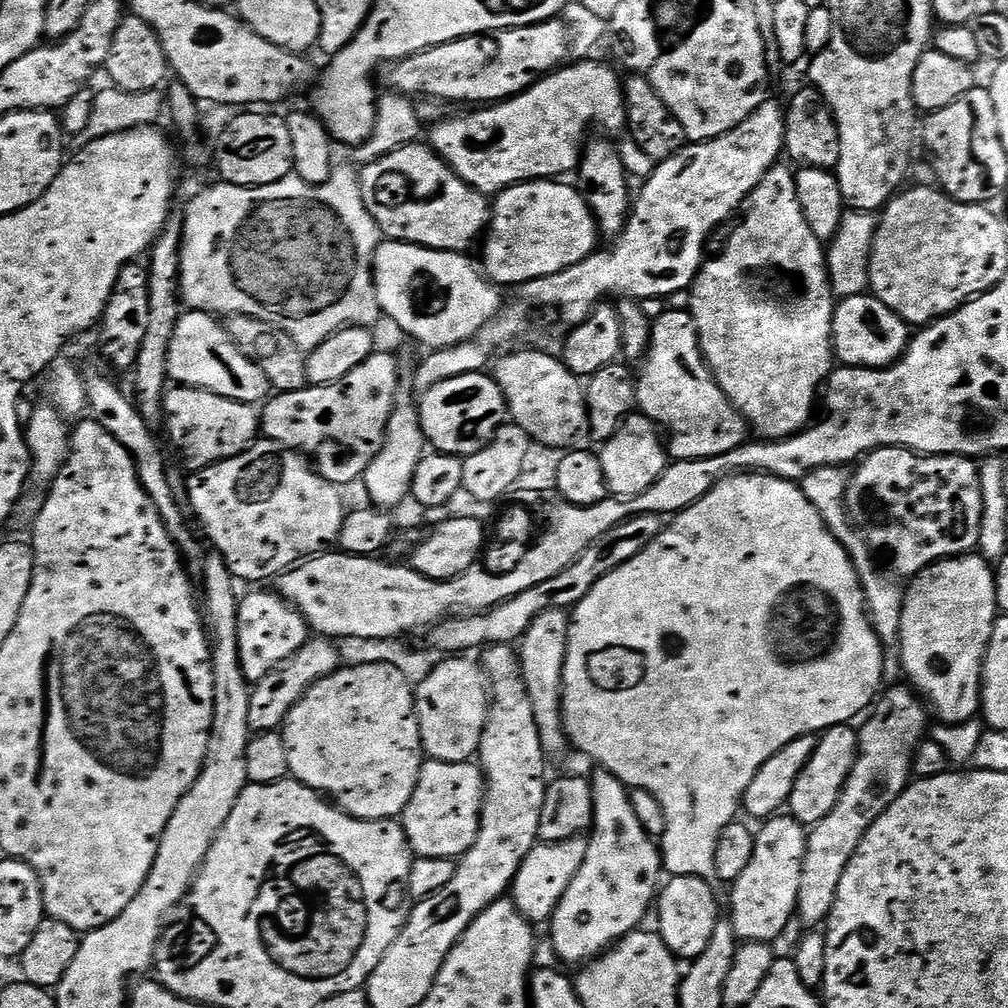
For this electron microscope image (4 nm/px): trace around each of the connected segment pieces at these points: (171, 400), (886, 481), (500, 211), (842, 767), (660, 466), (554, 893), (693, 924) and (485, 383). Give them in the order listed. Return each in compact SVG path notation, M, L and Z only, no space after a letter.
M172 386L164 393L163 427L168 428L173 446L188 459L189 469L199 470L251 448L261 431L260 412L251 404L222 398L201 388Z
M877 448L869 452L859 461L858 467L851 473L848 488L844 491L844 503L847 515L857 529L862 533L862 539L869 549L877 548L885 552L892 559L892 568L903 578L917 576L926 566L939 560L948 560L952 556L967 556L976 548L978 530L982 522L982 490L980 489L980 470L975 459L967 456L926 456L919 452L912 452L909 448Z
M559 179L528 180L495 193L491 201L492 218L488 221L482 271L493 284L519 286L546 278L587 260L597 251L596 219L579 187L572 188Z
M839 724L819 733L814 754L810 762L806 762L806 770L802 770L802 774L798 774L798 782L794 782L790 801L791 815L801 824L814 826L819 820L826 818L830 810L834 810L846 778L856 761L857 743L858 732L852 724Z
M643 414L627 416L622 426L608 440L603 441L598 455L602 462L602 474L606 474L609 493L621 498L631 498L650 490L654 482L670 463L662 432Z
M575 836L557 844L538 842L532 847L530 854L526 854L512 883L510 899L529 922L539 926L543 920L544 923L551 921L558 902L562 902L562 896L574 882L574 876L578 874L582 862L586 862L587 849L587 839L584 836Z
M673 876L659 889L658 931L660 937L666 942L666 946L681 961L691 962L700 957L702 950L710 946L710 938L714 938L714 926L722 919L720 904L716 901L716 892L711 886L709 881L702 878Z
M487 371L462 374L450 378L446 382L438 382L438 386L422 393L418 400L418 407L425 441L435 451L445 452L447 456L459 456L461 458L478 454L478 450L482 450L489 444L496 431L509 419L506 398L502 394L498 382Z

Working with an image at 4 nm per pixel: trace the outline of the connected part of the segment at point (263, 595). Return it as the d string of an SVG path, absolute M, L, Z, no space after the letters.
M275 591L252 592L240 601L238 610L239 658L250 682L264 680L283 660L290 658L310 639L304 615Z

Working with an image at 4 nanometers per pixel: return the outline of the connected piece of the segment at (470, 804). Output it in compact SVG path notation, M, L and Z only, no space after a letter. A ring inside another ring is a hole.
M425 759L420 766L418 786L402 813L404 832L417 857L459 858L474 846L480 833L480 815L484 809L486 777L476 762L446 762Z

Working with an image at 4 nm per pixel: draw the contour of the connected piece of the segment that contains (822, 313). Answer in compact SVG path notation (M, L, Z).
M783 164L772 167L762 182L744 199L742 215L739 217L740 225L732 232L724 253L717 260L705 259L700 265L700 272L692 284L691 313L696 323L696 333L700 339L700 353L704 362L712 371L712 377L718 382L722 394L740 412L740 417L748 424L749 429L762 440L785 440L797 436L809 427L813 419L812 407L817 407L818 393L822 385L834 371L834 353L832 351L832 314L834 311L834 293L828 279L828 266L826 263L826 248L818 238L814 238L814 230L810 230L810 222L806 222L806 214L802 214L802 206L798 202L796 177L793 169Z

